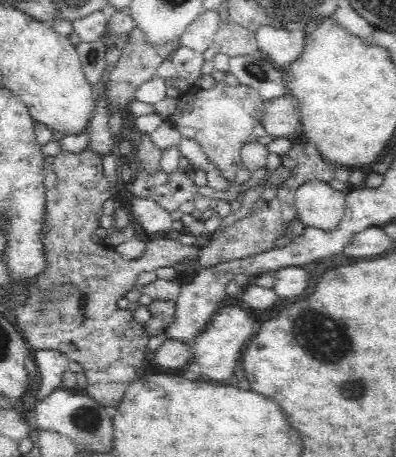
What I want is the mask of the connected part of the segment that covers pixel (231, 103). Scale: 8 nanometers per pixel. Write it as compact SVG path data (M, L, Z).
M219 80L213 82L208 90L192 87L181 93L167 121L182 139L196 142L207 163L233 183L241 165L240 151L254 137L253 128L262 124L264 103L254 88L241 83L230 86L224 80Z

